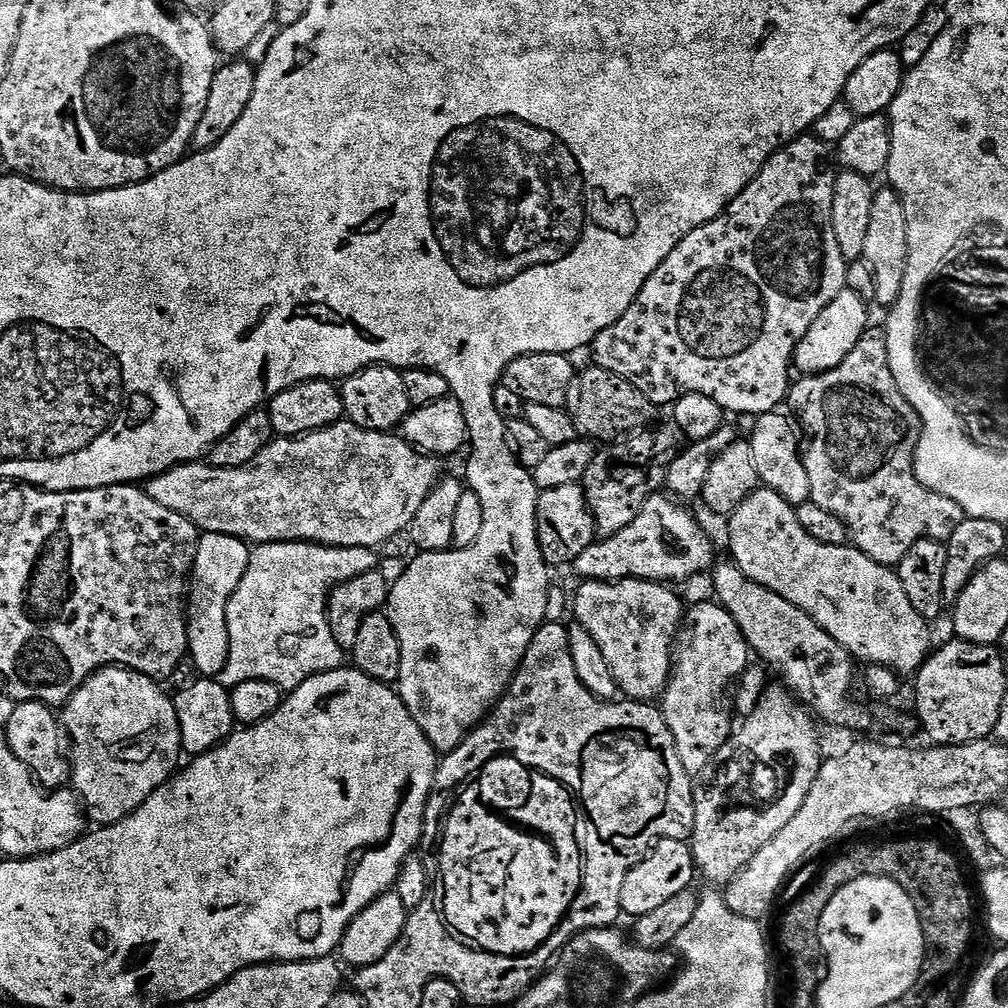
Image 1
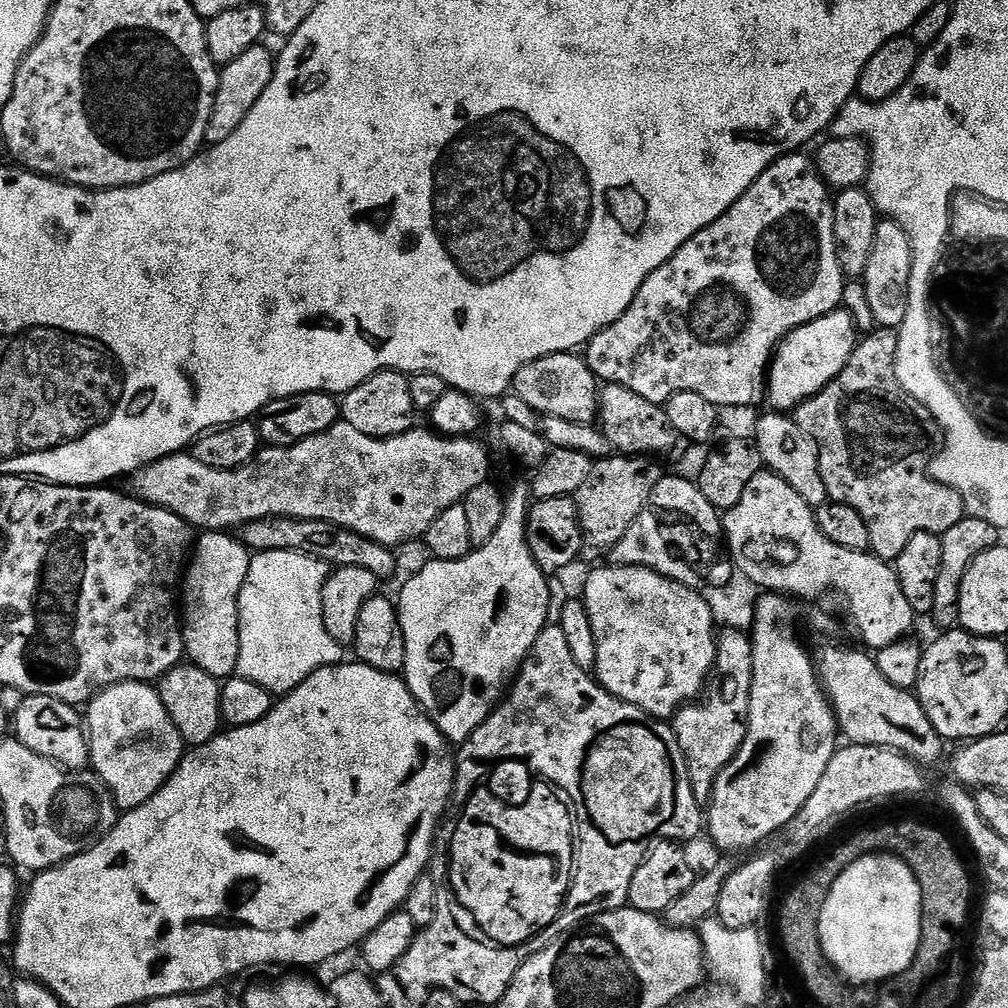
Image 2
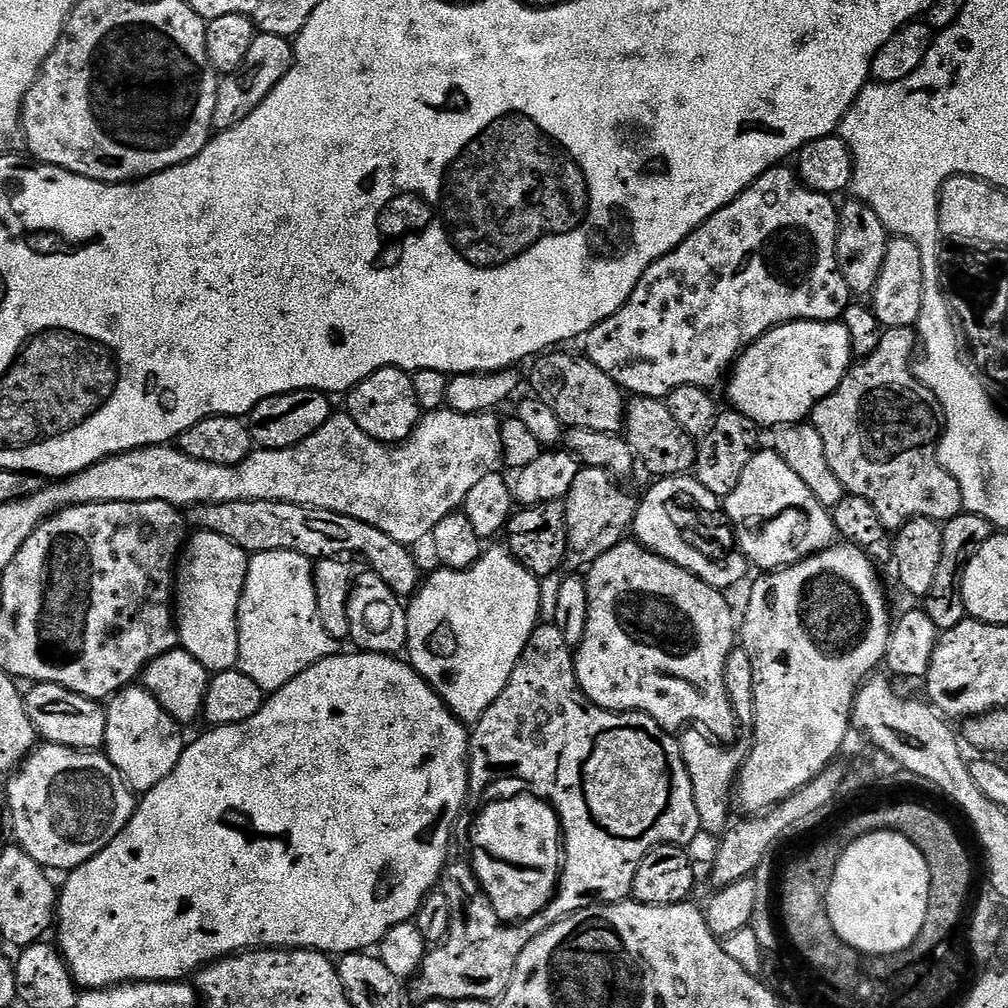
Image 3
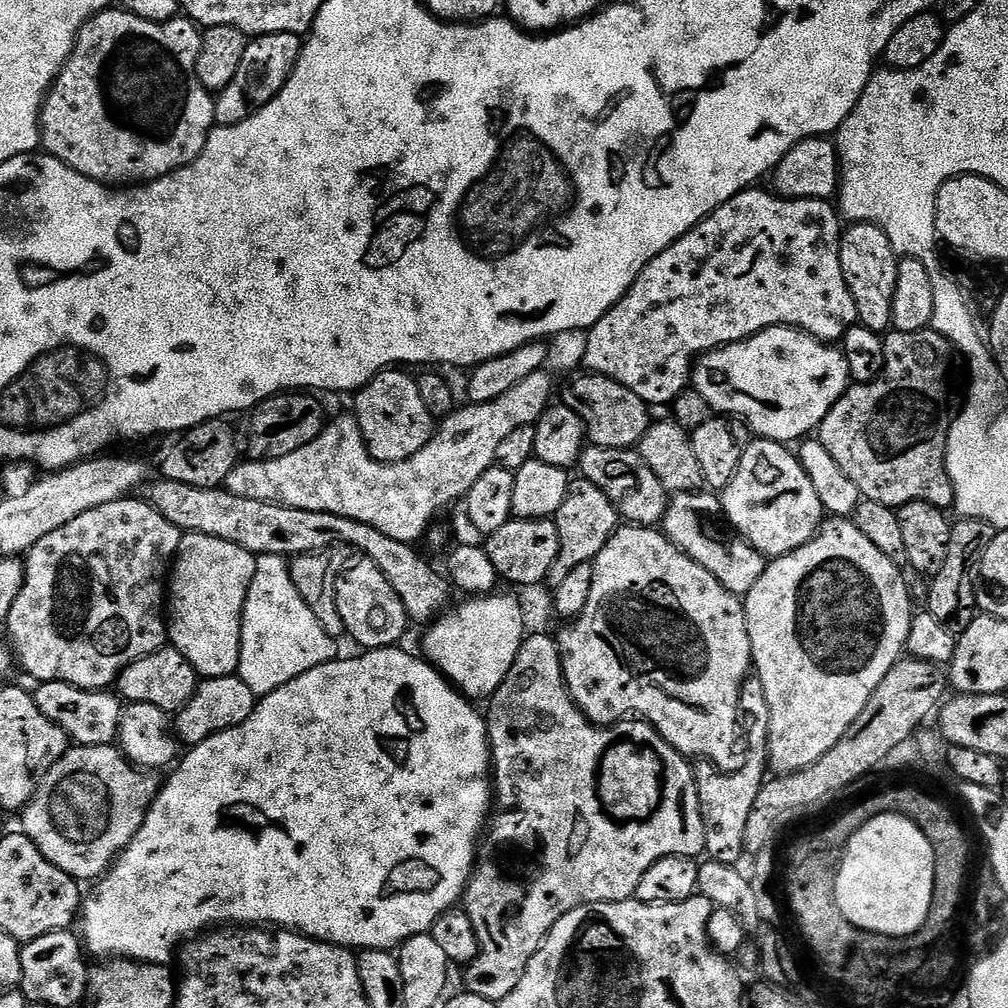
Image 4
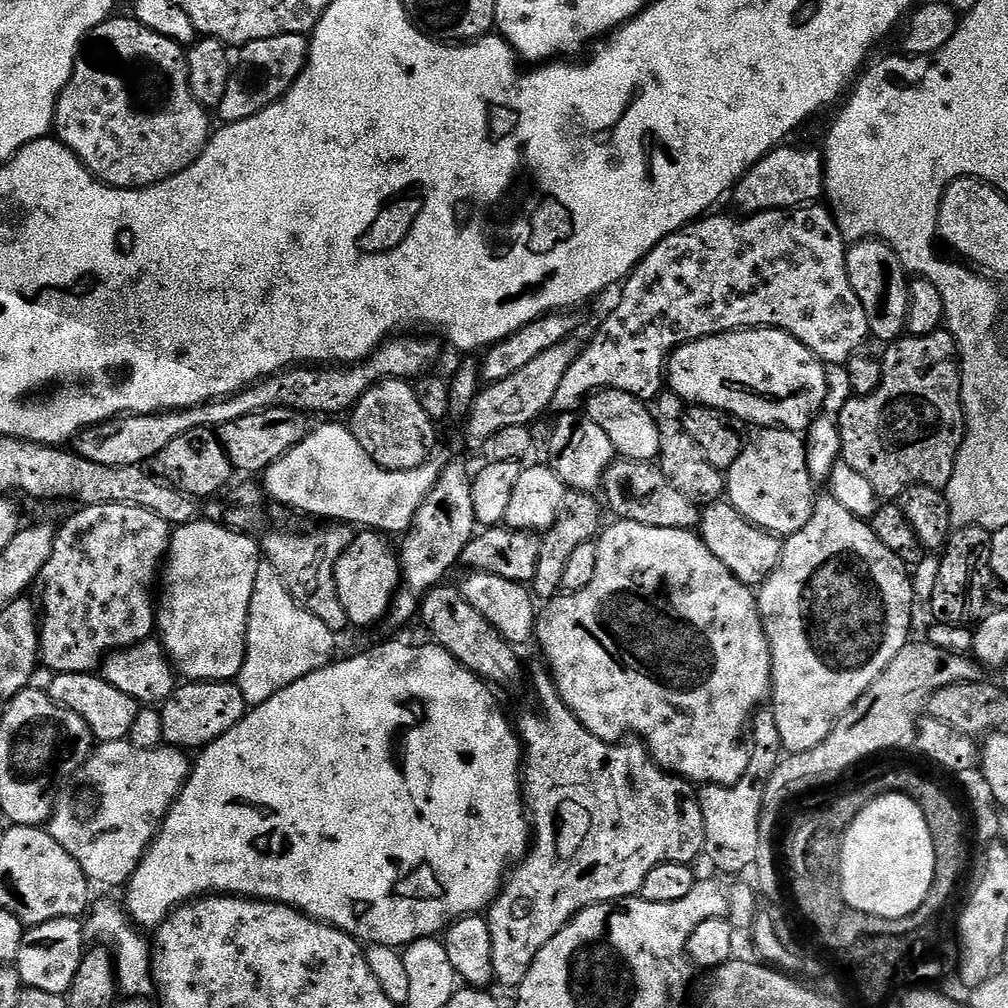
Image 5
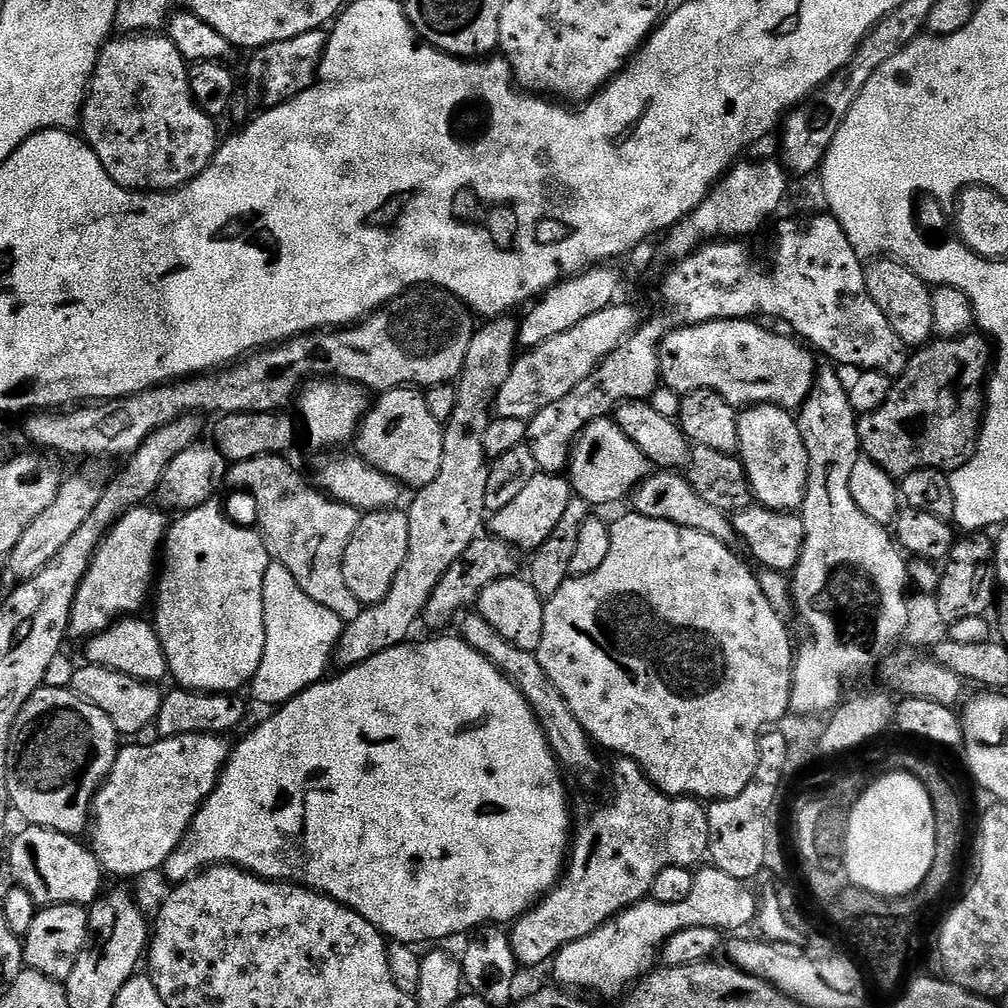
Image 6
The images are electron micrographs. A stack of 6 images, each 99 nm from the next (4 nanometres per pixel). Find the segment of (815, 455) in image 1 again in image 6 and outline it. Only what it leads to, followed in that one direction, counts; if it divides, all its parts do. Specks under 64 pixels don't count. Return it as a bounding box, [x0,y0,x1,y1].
[859,334,990,478]

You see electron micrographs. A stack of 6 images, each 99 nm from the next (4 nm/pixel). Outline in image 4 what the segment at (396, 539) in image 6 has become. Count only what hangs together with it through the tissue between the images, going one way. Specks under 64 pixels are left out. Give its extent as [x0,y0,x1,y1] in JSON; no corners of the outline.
[336,558,410,650]

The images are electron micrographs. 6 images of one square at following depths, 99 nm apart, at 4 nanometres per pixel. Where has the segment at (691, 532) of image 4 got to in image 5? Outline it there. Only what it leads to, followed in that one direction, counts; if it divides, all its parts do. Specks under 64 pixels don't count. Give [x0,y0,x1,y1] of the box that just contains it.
[698,502,784,586]

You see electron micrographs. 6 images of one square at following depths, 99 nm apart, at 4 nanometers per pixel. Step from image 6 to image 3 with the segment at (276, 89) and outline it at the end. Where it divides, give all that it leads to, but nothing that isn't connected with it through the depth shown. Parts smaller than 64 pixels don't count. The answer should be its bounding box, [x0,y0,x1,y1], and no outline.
[212,34,293,132]

